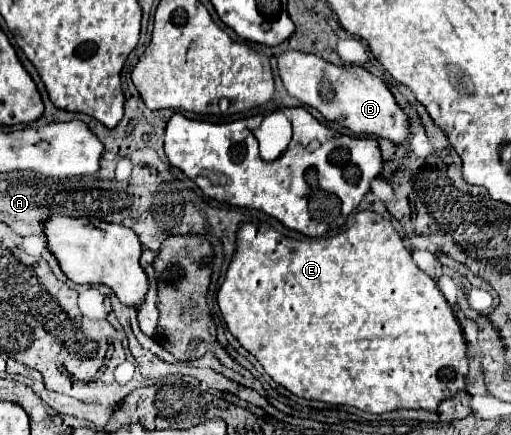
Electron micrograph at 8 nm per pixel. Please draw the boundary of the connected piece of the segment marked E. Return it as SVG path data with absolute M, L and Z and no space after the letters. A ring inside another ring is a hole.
M372 210L358 212L350 228L330 238L296 240L280 234L270 224L254 224L254 222L240 224L236 232L236 250L216 300L228 330L240 342L240 346L246 348L262 364L262 368L272 380L276 380L280 386L284 386L286 390L290 390L300 398L322 400L328 404L346 404L346 406L366 410L370 414L384 414L390 410L436 410L442 400L452 398L458 390L464 388L464 380L468 374L466 342L464 342L462 328L454 316L454 310L450 308L448 300L440 292L436 280L416 266L410 250L406 250L392 222L384 220L380 214Z

